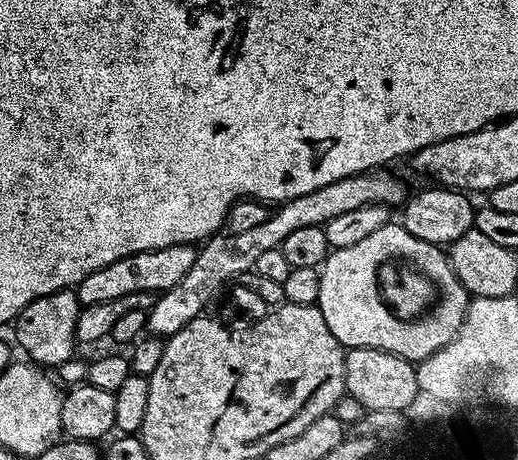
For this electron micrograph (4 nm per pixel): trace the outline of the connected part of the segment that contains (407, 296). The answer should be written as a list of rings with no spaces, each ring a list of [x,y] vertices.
[[[391,222],[372,230],[372,234],[361,242],[331,251],[320,266],[320,294],[316,307],[324,314],[328,330],[332,330],[343,349],[379,348],[403,356],[405,360],[421,362],[451,344],[463,331],[466,300],[466,287],[456,278],[449,255],[439,245],[408,234],[401,223]]]

